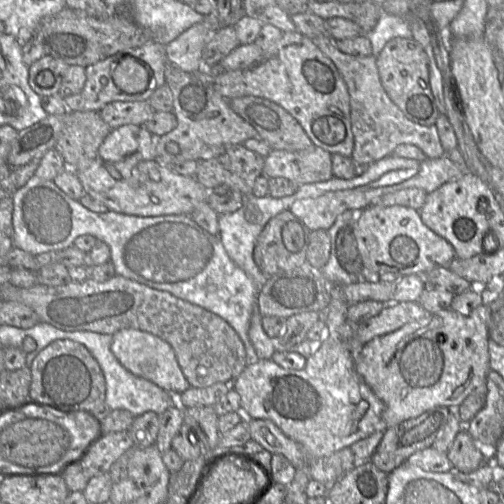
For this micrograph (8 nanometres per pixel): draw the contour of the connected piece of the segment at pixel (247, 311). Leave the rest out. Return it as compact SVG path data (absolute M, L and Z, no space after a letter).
M386 155L368 165L365 171L352 178L331 177L326 181L300 185L292 195L283 198L245 197L243 205L232 213L219 215L219 234L213 235L194 222L191 215L163 215L142 217L123 214L115 211L97 213L89 210L78 200L70 198L57 187L53 180L43 180L33 175L28 182L12 195L13 209L13 242L14 246L33 255L53 250L62 250L72 246L79 236L90 234L100 241L105 242L111 252L111 261L114 264L117 275L137 281L153 289L166 291L177 298L198 305L227 321L237 332L244 344L248 364L256 363L259 359L271 359L275 350L273 340L264 331L262 315L257 306L257 295L263 287L266 277L258 268L253 259L255 242L270 219L282 211L289 210L297 200L318 197L328 191L354 188L367 184L379 177L381 172L388 173L397 169L398 160L406 160L405 157Z

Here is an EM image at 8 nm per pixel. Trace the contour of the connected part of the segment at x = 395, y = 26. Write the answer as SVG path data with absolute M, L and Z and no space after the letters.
M382 12L376 26L368 33L363 33L371 42L372 55L377 56L385 44L396 37L412 38L408 23L399 16Z

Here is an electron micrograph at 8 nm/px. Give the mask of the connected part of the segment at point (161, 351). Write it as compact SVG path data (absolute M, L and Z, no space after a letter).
M132 328L121 329L112 335L110 349L124 368L167 392L182 393L191 386L178 364L172 346L149 332Z

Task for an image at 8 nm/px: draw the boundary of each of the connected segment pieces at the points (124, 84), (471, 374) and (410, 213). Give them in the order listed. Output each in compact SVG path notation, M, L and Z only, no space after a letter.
M135 57L122 59L113 72L114 83L127 94L144 91L149 80L150 66Z
M480 305L470 314L462 315L447 309L406 323L399 329L371 339L354 353L357 373L383 403L381 420L386 428L414 418L433 407L457 406L485 380L490 371L488 324L491 308Z
M372 204L362 209L357 213L354 221L354 236L364 265L377 274L390 271L401 275L423 275L434 267L448 266L456 256L452 244L423 223L419 210L409 206Z

